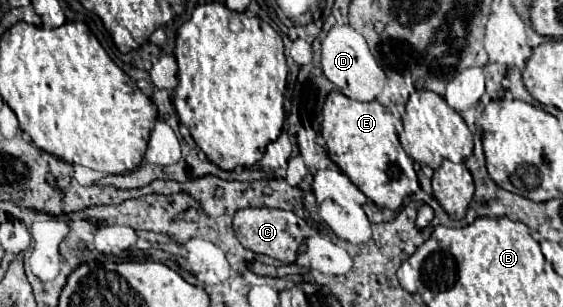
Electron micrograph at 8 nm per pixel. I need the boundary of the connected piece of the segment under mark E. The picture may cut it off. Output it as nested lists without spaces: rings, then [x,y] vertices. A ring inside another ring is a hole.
[[[339,91],[327,95],[323,105],[323,139],[331,161],[379,207],[397,211],[403,199],[411,193],[409,179],[415,177],[413,159],[403,151],[399,133],[400,123],[393,123],[393,115],[379,101],[353,101]]]

